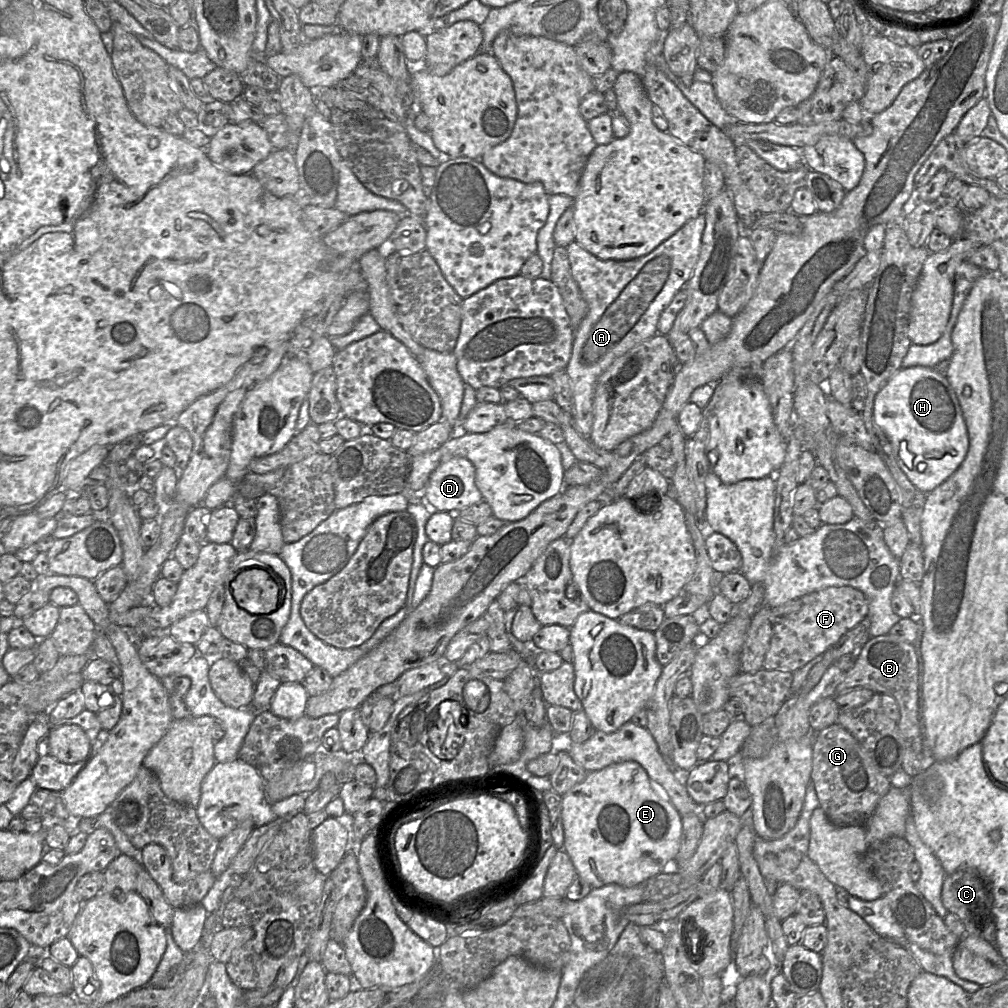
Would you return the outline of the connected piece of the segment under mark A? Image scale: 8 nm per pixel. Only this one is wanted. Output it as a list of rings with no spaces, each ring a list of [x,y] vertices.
[[[701,212],[653,251],[631,260],[599,259],[582,248],[575,240],[567,246],[571,273],[588,305],[588,312],[575,331],[572,356],[566,372],[570,377],[573,389],[573,418],[580,432],[588,438],[594,422],[593,399],[598,378],[617,358],[658,333],[657,326],[661,313],[670,304],[675,294],[683,289],[693,274],[700,254],[705,225],[706,218]]]

